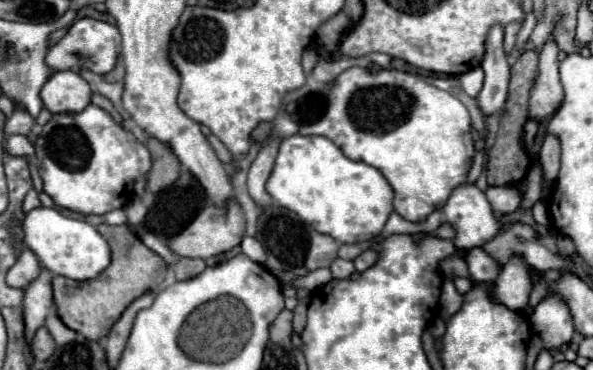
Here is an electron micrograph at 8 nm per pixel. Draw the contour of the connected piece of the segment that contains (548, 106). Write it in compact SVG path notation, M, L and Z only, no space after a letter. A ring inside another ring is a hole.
M551 35L539 53L539 75L535 79L535 87L531 89L529 117L545 119L553 111L557 111L563 101L563 87L559 81L557 53L559 53L557 41Z

